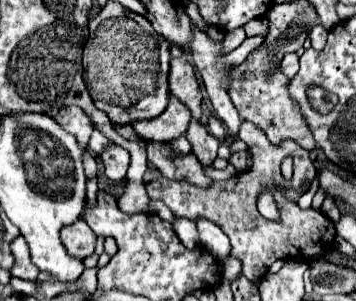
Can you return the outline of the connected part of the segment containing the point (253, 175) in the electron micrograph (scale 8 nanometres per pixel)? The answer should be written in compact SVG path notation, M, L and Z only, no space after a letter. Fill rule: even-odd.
M242 122L238 136L244 138L244 142L248 144L248 152L254 158L254 166L252 166L252 170L240 172L236 176L236 186L216 186L216 180L214 180L208 188L198 188L186 180L178 182L178 180L160 176L158 180L152 180L146 184L146 192L152 200L164 202L178 218L190 218L194 222L200 218L206 218L206 220L214 222L216 226L220 226L222 232L230 238L230 244L232 244L230 256L240 258L244 264L242 274L250 282L258 284L258 280L268 272L272 262L278 258L312 260L312 258L318 258L318 256L330 252L334 246L336 228L324 214L320 214L312 208L300 210L300 206L296 202L288 200L282 192L278 194L274 188L274 182L284 184L284 178L280 176L280 162L288 154L294 156L294 176L290 182L286 182L288 188L298 190L304 184L308 184L310 178L316 176L314 174L316 166L306 150L302 150L296 142L290 142L290 138L286 142L280 142L278 146L270 146L266 134L262 134L262 130L258 130L258 126L254 126L252 122ZM262 186L268 186L274 192L274 198L280 208L278 222L266 220L264 216L260 216L256 212L256 198L258 198L258 192Z

